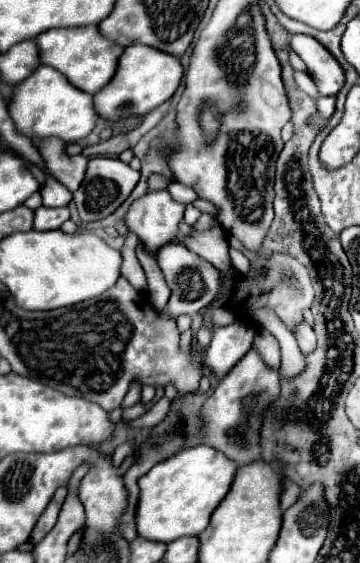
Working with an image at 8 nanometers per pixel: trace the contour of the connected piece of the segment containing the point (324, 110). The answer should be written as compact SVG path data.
M322 96L322 98L318 98L316 106L318 106L318 112L320 112L320 116L322 116L322 118L326 118L326 120L328 120L328 118L332 116L332 112L334 112L334 102L336 102L336 100L334 100L332 96L330 96L330 98L324 98L324 96Z

